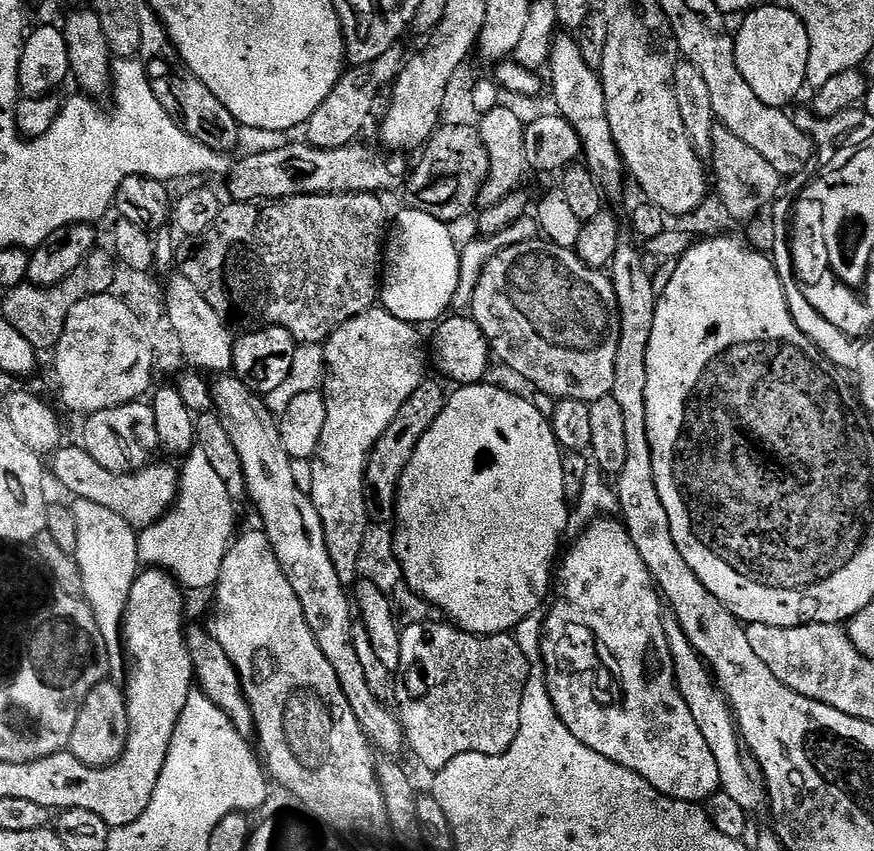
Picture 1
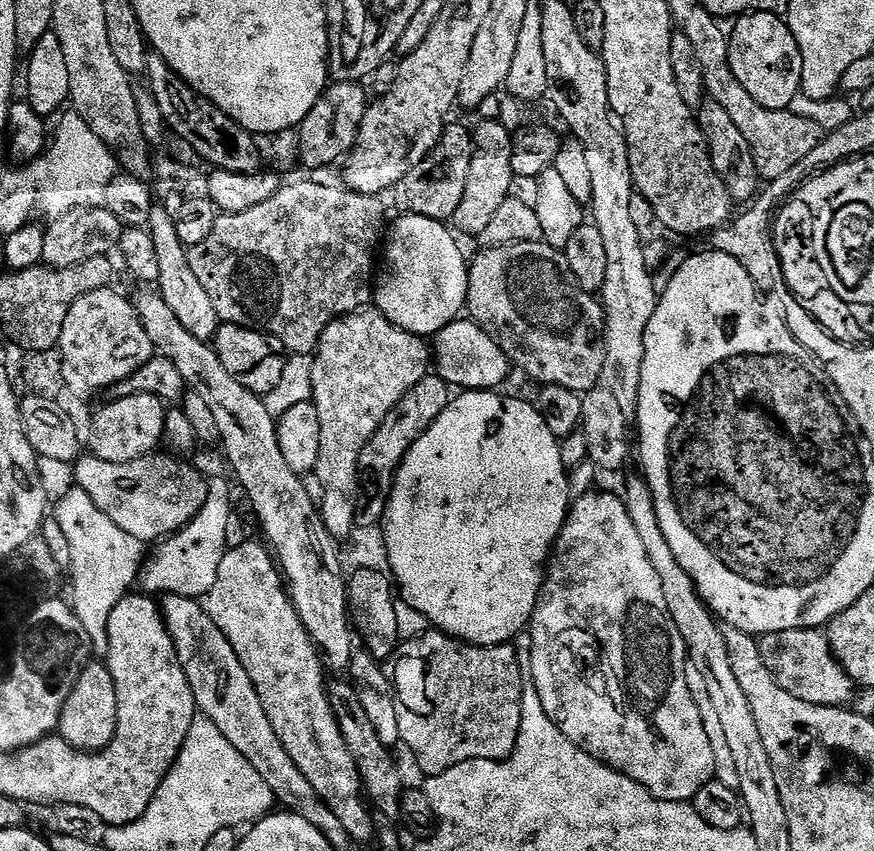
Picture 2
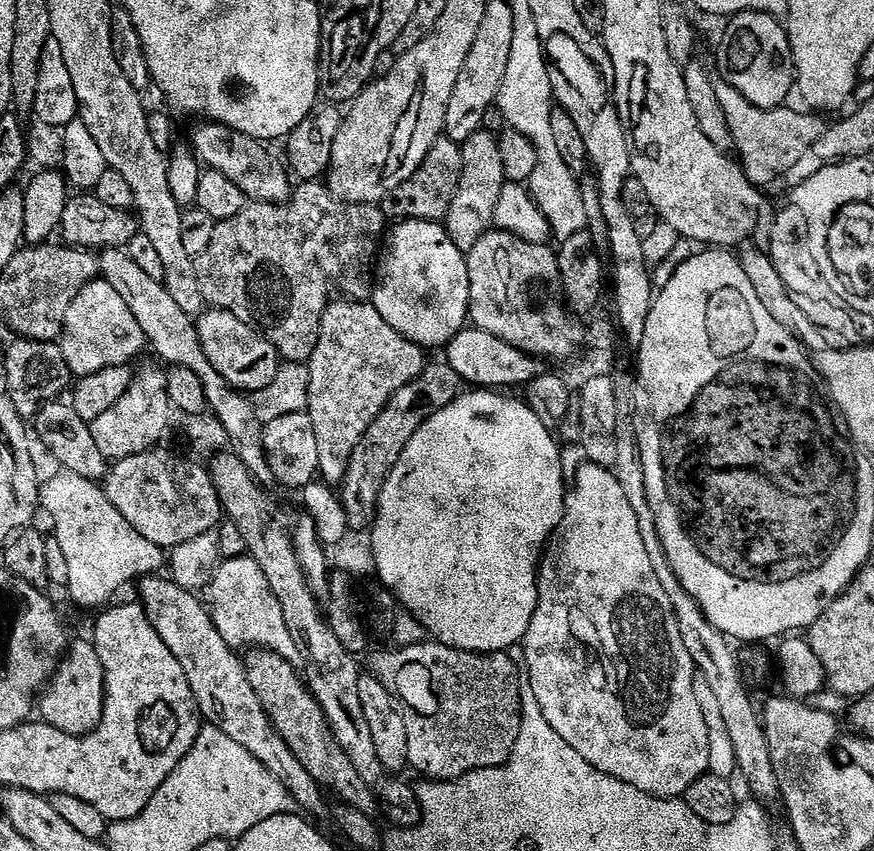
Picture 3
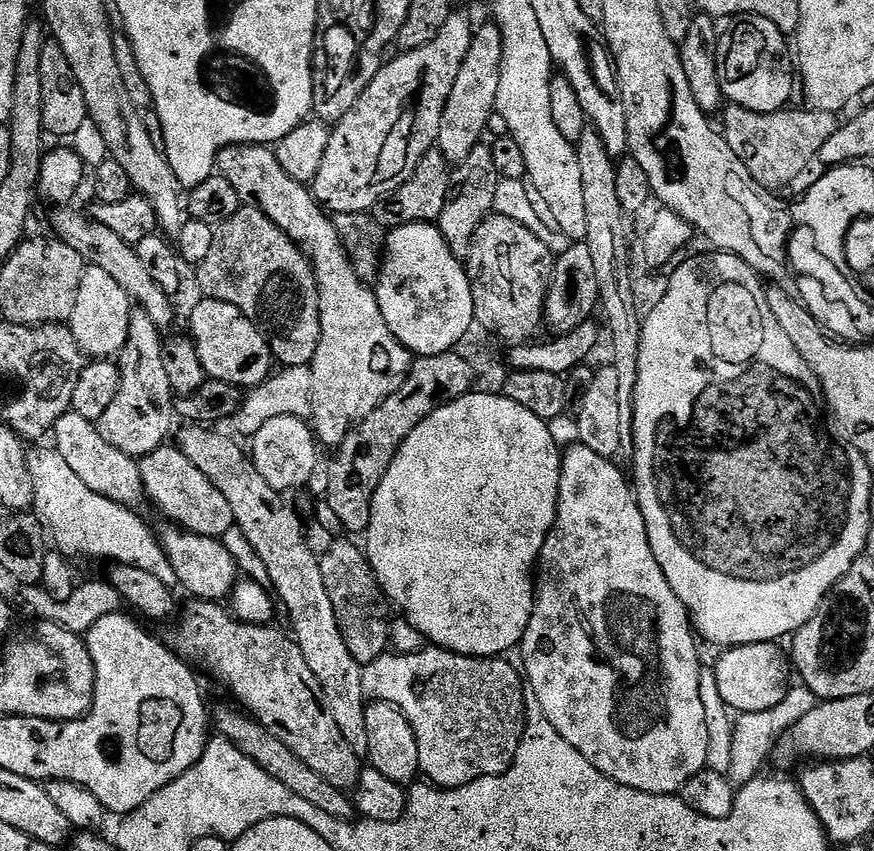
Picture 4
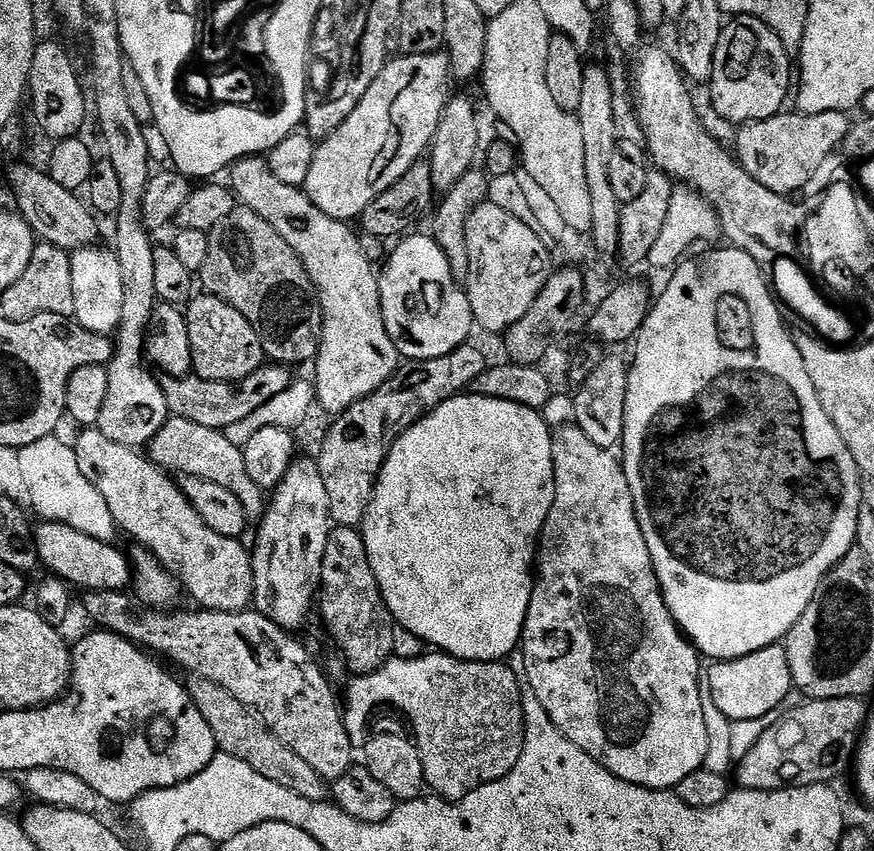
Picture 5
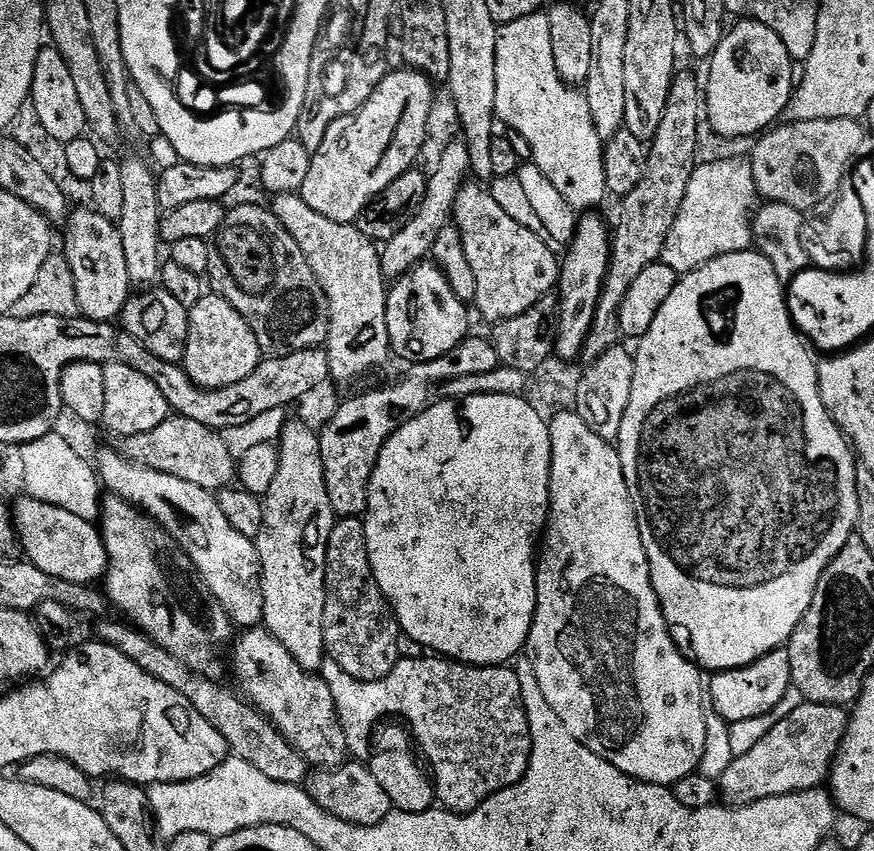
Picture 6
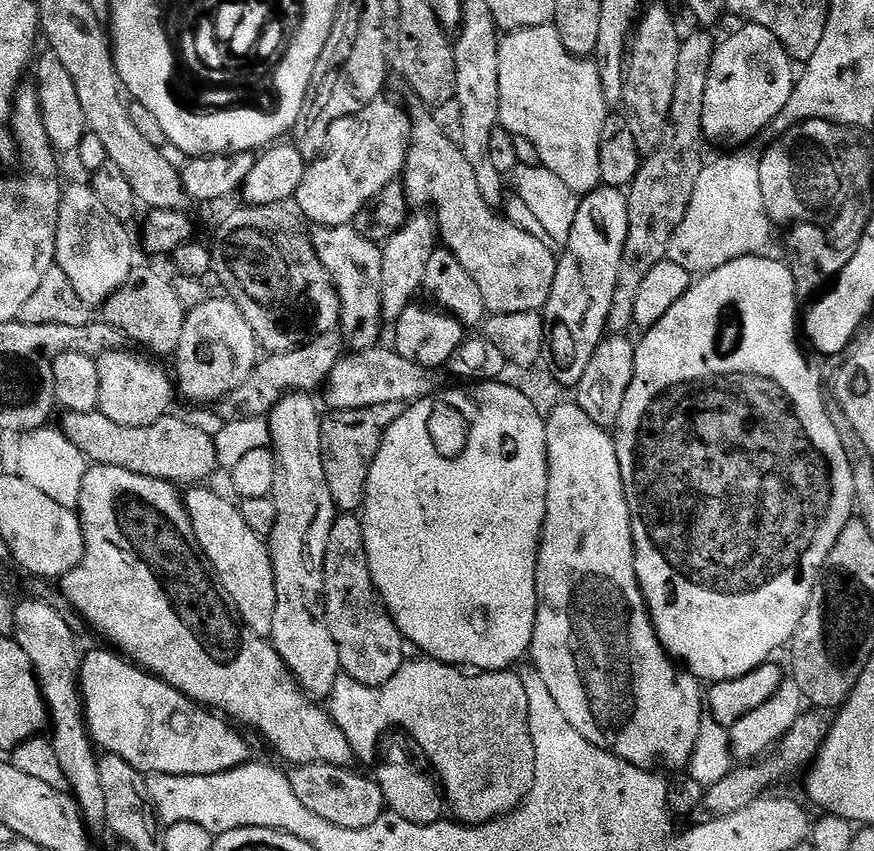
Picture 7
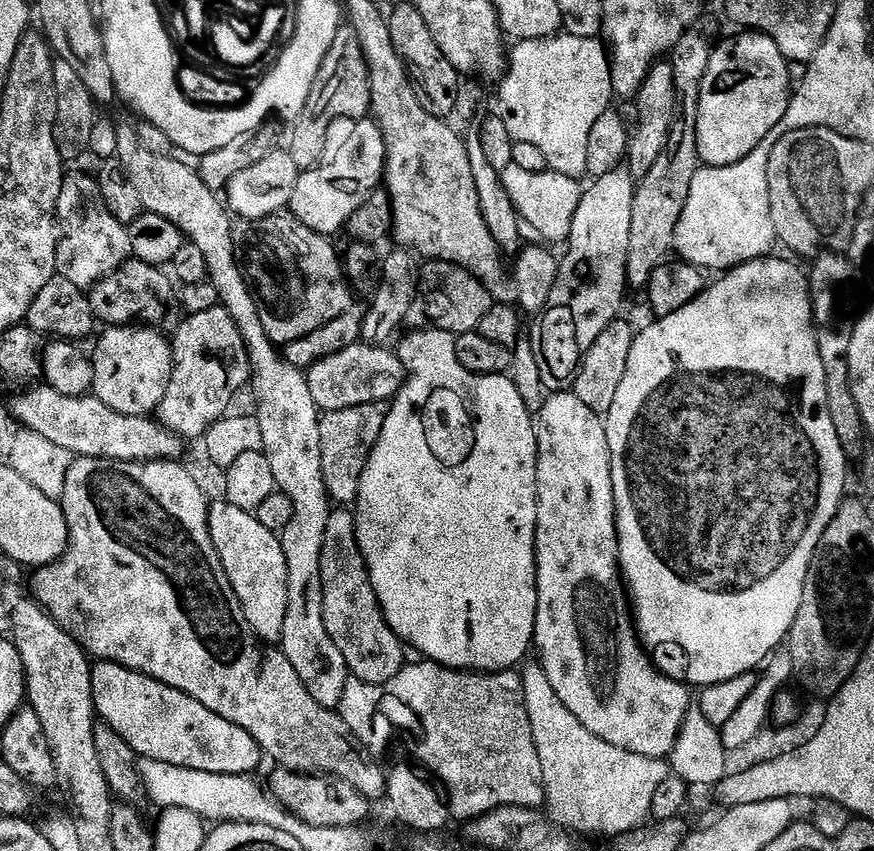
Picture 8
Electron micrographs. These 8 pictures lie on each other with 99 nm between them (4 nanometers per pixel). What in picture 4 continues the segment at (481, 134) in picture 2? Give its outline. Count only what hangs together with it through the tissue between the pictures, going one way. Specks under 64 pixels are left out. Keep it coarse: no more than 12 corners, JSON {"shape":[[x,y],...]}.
{"shape":[[484,142],[452,168],[438,227],[462,262],[500,180]]}

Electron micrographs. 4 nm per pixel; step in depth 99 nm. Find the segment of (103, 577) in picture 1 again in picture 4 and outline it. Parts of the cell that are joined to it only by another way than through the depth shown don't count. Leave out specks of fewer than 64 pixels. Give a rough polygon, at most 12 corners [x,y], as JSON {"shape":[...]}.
{"shape":[[49,450],[28,465],[34,508],[64,556],[181,583],[131,507],[94,494]]}

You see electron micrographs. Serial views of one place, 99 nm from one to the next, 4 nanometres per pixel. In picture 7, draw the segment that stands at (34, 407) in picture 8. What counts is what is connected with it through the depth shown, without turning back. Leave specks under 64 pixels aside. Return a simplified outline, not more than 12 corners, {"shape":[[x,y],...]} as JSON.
{"shape":[[64,412],[64,437],[92,464],[196,486],[216,441],[175,414],[118,426]]}

